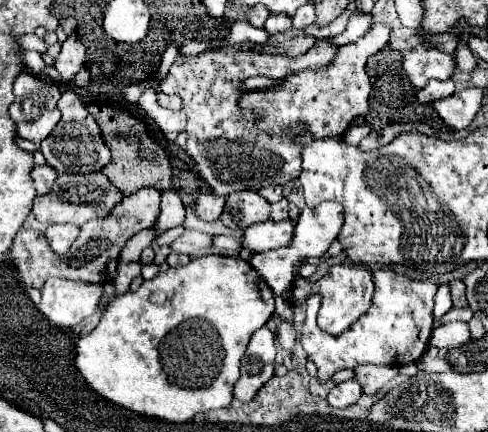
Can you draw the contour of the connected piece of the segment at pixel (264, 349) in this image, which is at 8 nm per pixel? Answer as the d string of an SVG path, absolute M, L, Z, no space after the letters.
M268 327L256 331L250 339L246 355L242 357L242 377L234 385L234 397L240 401L250 401L254 393L274 375L276 341Z

